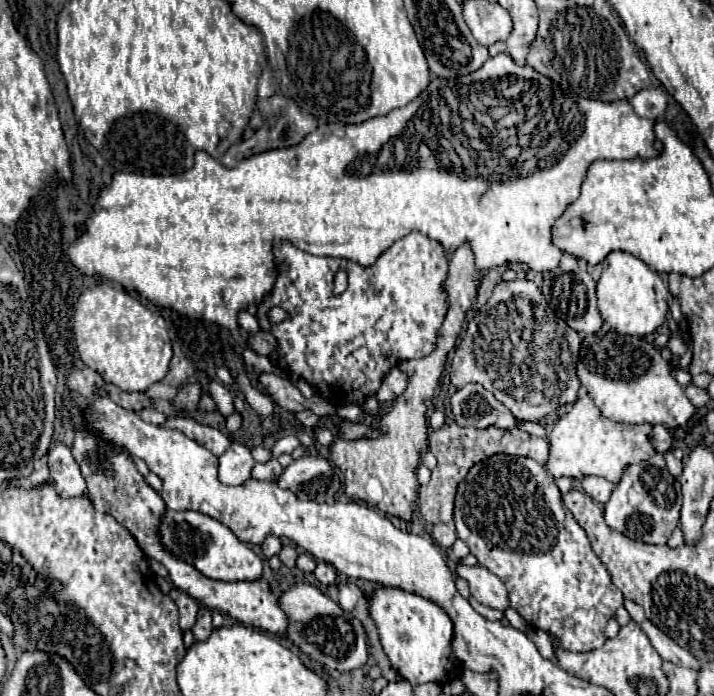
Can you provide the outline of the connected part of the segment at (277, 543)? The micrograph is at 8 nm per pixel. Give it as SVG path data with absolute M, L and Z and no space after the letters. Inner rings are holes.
M268 536L268 538L264 540L264 544L262 544L264 556L274 556L274 554L280 552L280 548L282 548L282 540L276 538L276 536Z

